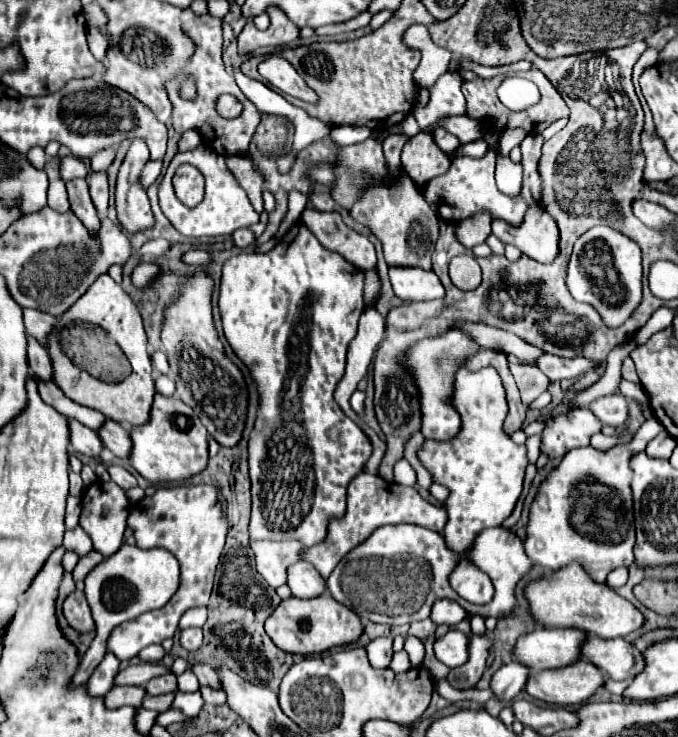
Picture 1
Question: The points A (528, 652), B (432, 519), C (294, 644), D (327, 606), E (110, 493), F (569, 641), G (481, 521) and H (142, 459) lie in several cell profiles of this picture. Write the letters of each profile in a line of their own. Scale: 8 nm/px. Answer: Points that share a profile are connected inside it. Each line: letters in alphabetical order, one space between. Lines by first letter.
A F
B
C D
E
G
H

